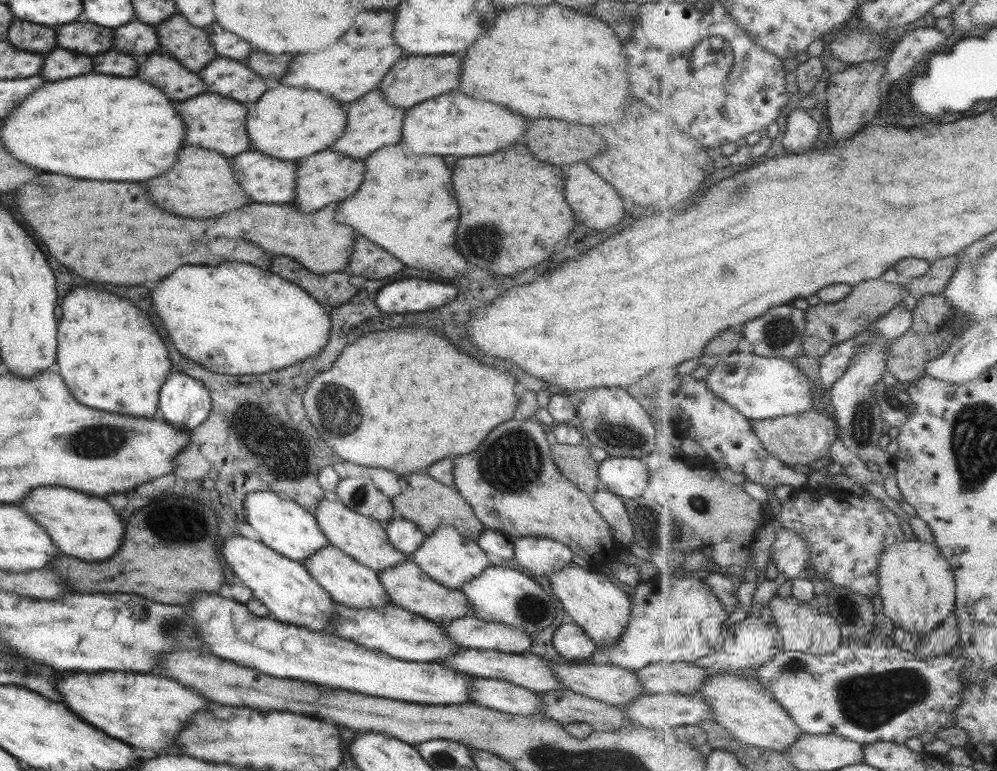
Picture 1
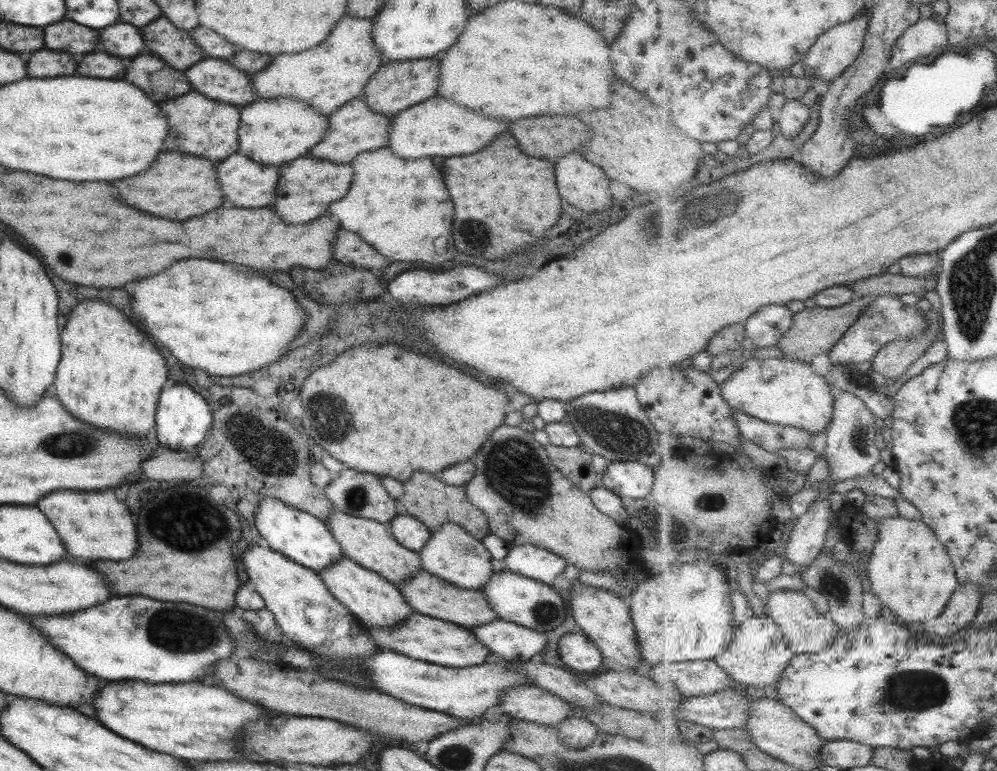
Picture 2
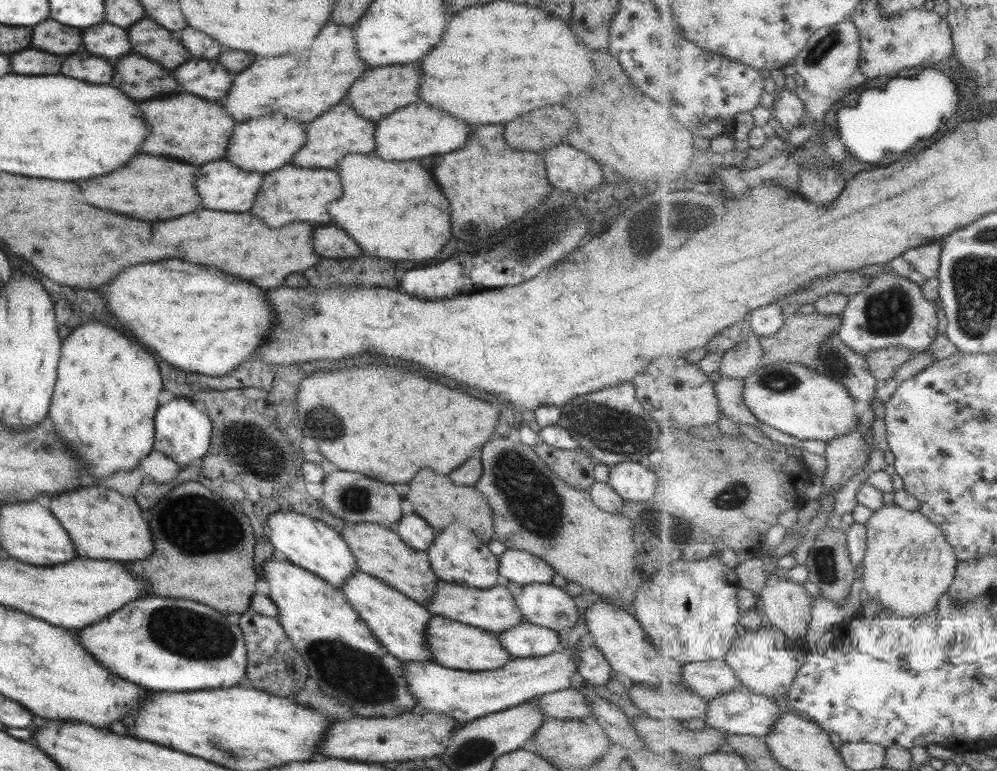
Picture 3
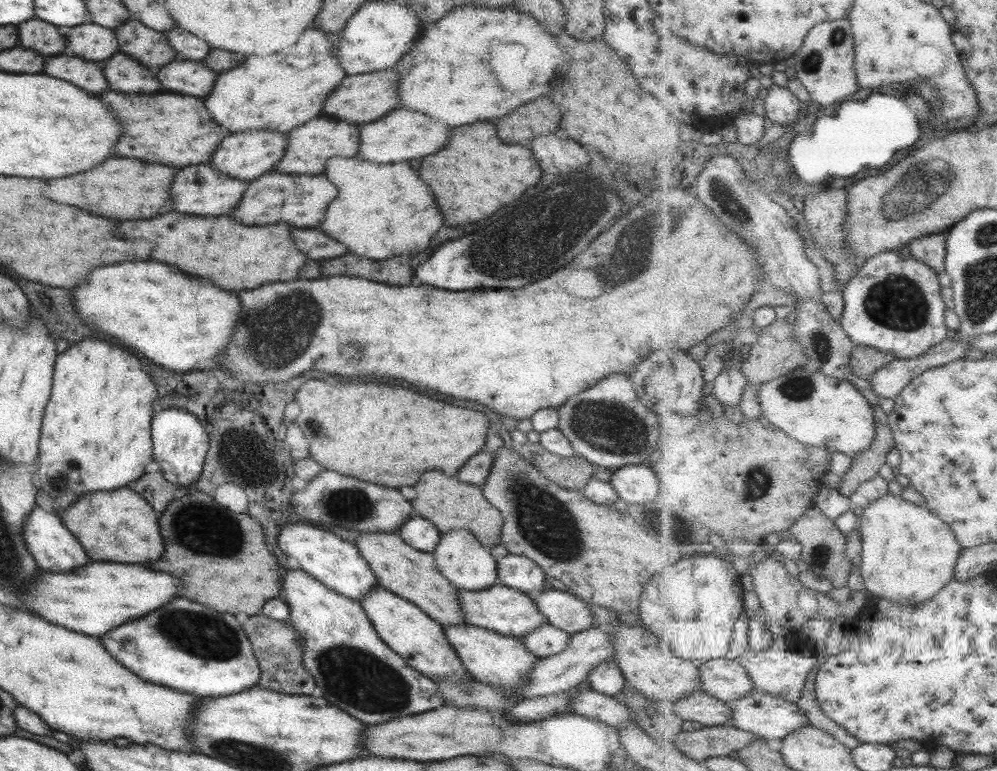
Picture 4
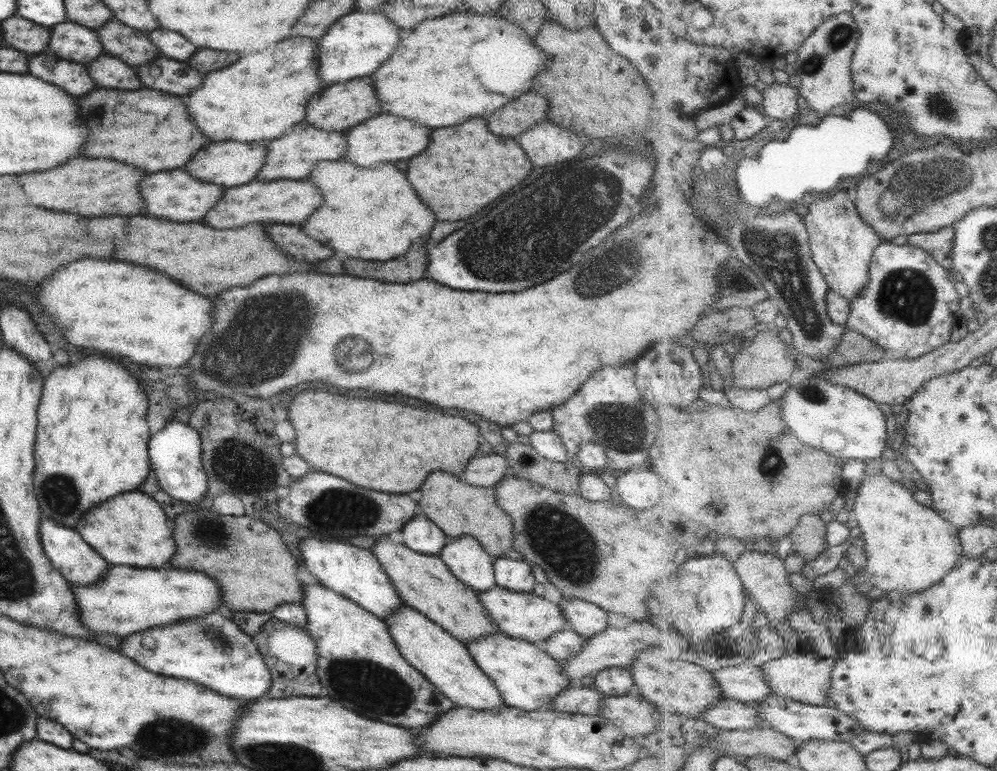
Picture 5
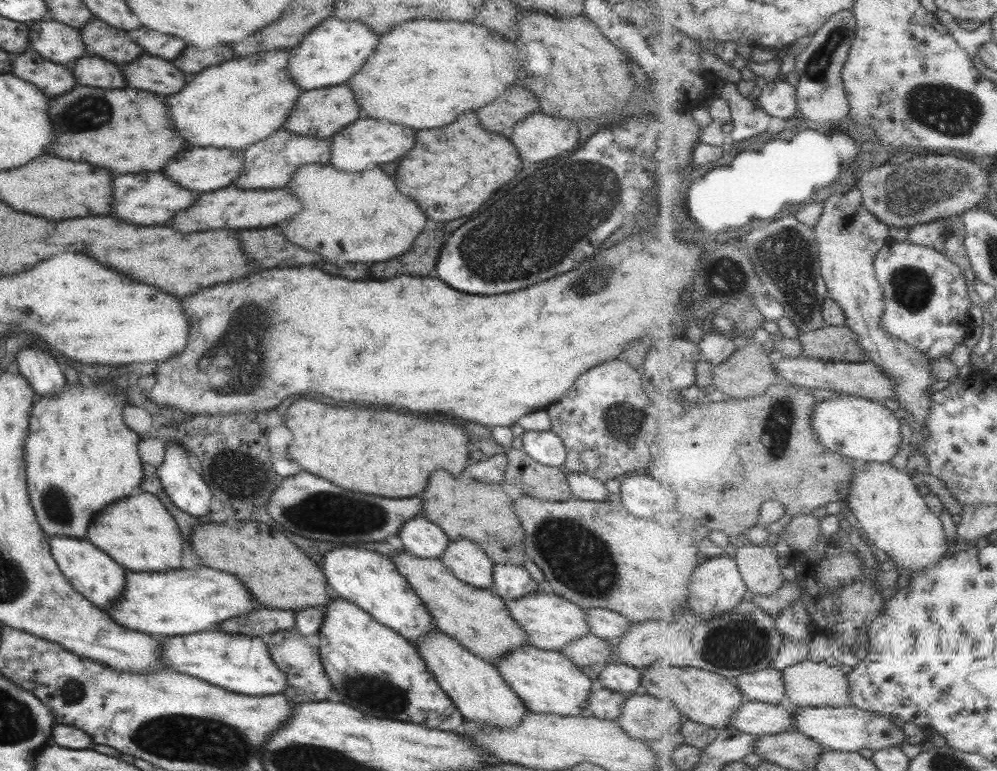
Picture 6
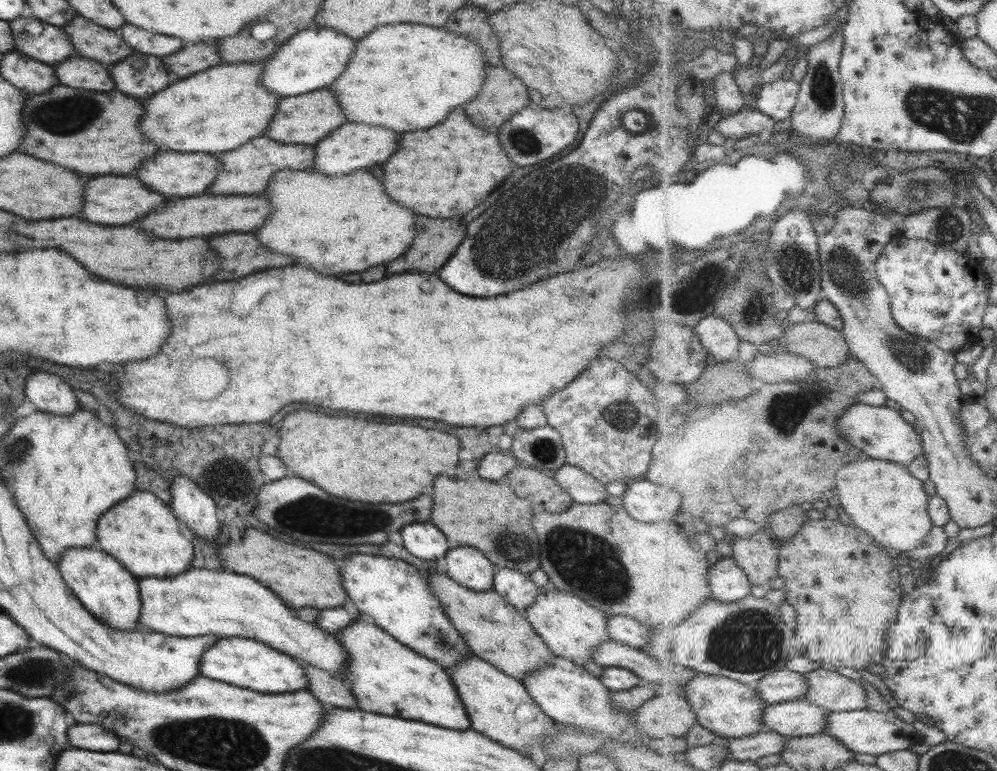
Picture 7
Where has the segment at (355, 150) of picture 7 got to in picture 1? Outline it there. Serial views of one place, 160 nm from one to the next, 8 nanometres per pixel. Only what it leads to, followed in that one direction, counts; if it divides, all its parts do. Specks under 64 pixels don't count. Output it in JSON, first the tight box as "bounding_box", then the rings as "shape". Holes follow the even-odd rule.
{"bounding_box":[400,92,529,156],"shape":[[[449,92],[405,110],[400,140],[401,144],[411,146],[415,154],[487,156],[515,144],[523,136],[527,122],[529,118],[505,106],[473,100],[461,92]]]}

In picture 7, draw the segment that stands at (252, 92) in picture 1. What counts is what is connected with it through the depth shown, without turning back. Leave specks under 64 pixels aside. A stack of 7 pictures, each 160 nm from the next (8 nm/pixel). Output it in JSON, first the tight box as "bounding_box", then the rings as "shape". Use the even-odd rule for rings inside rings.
{"bounding_box":[108,51,173,98],"shape":[[[137,51],[121,62],[108,66],[114,90],[131,94],[135,98],[149,98],[167,88],[173,77],[165,70],[160,57]]]}

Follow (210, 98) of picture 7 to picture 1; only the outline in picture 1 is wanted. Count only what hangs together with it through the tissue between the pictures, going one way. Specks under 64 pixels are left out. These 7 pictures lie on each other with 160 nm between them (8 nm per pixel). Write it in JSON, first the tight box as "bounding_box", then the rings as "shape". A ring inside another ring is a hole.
{"bounding_box":[279,12,404,105],"shape":[[[361,12],[353,26],[345,32],[343,38],[337,40],[335,46],[315,52],[315,54],[299,54],[291,62],[291,72],[281,78],[279,84],[297,86],[297,88],[313,88],[325,92],[342,105],[359,99],[363,94],[376,89],[387,71],[403,56],[404,50],[396,45],[392,32],[395,16],[389,12]]]}

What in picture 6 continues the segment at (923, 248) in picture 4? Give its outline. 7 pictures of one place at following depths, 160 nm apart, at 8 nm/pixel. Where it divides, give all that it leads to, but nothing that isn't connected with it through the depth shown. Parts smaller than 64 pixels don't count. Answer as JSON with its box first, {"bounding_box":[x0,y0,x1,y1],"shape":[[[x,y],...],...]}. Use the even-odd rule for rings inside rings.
{"bounding_box":[908,214,976,284],"shape":[[[961,214],[919,224],[909,230],[908,241],[942,252],[962,268],[969,284],[976,282],[971,261],[967,256],[967,247],[965,247],[967,227],[965,227]]]}

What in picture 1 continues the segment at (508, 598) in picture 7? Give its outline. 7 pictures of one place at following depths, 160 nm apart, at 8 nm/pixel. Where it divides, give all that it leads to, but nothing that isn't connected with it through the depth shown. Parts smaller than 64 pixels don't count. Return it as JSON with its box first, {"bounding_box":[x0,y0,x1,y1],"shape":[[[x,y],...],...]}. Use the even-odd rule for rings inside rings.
{"bounding_box":[513,537,573,576],"shape":[[[519,537],[514,539],[513,546],[514,560],[537,576],[563,570],[567,563],[571,563],[573,555],[567,546],[548,538]]]}

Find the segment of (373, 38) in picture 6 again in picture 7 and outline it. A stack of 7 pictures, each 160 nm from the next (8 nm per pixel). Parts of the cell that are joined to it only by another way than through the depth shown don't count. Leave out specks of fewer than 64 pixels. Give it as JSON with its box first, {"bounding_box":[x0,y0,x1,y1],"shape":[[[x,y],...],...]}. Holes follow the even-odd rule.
{"bounding_box":[260,25,355,99],"shape":[[[319,25],[312,26],[315,28],[307,28],[292,34],[287,42],[277,47],[275,54],[262,60],[264,69],[260,79],[267,92],[279,96],[280,99],[299,96],[313,90],[327,89],[343,74],[355,50],[355,42],[331,28],[327,30],[327,28],[319,28]]]}

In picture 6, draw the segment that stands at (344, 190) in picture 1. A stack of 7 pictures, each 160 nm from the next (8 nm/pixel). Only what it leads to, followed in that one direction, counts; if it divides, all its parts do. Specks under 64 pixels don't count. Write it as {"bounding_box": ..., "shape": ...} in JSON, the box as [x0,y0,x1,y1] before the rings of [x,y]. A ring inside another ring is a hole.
{"bounding_box":[171,186,301,232],"shape":[[[227,186],[223,190],[217,189],[209,194],[201,194],[191,208],[179,212],[173,218],[171,226],[179,232],[199,232],[217,228],[263,228],[269,224],[283,222],[299,210],[301,202],[293,194],[289,194],[289,190],[251,190]]]}

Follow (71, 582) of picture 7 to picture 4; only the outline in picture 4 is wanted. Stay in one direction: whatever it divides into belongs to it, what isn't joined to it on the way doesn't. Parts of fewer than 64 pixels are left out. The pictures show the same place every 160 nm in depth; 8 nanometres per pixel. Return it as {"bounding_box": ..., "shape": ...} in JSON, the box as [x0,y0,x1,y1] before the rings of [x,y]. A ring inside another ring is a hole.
{"bounding_box":[23,506,87,572],"shape":[[[35,506],[27,518],[23,520],[23,544],[27,548],[27,552],[31,554],[31,558],[35,560],[37,569],[47,572],[71,572],[79,566],[83,566],[87,562],[87,556],[83,554],[83,548],[79,546],[79,542],[63,528],[61,520],[51,514],[51,512],[45,512],[43,508]]]}

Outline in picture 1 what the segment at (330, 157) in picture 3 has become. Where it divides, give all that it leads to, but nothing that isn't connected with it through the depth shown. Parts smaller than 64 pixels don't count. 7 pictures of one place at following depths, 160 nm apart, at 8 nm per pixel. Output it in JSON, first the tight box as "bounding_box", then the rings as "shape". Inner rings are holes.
{"bounding_box":[327,88,404,160],"shape":[[[377,88],[373,92],[363,94],[354,102],[345,105],[347,113],[347,125],[343,134],[327,149],[343,154],[351,160],[365,159],[371,152],[381,148],[381,146],[399,144],[401,129],[403,125],[404,109],[389,106],[383,98],[383,94],[377,94]]]}

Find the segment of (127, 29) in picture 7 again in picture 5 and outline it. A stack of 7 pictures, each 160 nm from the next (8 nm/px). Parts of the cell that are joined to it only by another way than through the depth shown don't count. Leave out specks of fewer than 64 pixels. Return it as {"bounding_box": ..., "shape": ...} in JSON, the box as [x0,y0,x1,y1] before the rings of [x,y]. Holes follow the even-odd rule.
{"bounding_box":[148,28,197,62],"shape":[[[156,28],[148,33],[150,41],[158,48],[160,56],[174,60],[186,62],[192,57],[197,46],[187,42],[183,36],[177,32],[165,30],[165,28]]]}

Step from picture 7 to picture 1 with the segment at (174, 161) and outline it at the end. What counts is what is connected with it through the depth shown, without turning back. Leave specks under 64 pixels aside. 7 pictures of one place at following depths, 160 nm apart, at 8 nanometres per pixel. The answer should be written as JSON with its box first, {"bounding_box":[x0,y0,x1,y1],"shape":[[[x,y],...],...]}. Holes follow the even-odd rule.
{"bounding_box":[245,86,347,161],"shape":[[[271,86],[260,98],[247,105],[245,128],[249,150],[279,158],[283,161],[299,160],[331,146],[347,125],[346,108],[337,100],[317,92],[291,86]]]}

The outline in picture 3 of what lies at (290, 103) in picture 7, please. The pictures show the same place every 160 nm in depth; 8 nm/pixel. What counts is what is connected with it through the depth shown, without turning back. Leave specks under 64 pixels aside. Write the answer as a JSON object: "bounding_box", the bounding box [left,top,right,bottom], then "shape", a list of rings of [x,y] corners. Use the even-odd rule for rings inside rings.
{"bounding_box":[341,64,421,122],"shape":[[[419,64],[366,68],[365,72],[359,75],[359,78],[353,83],[351,90],[347,92],[347,96],[343,96],[341,102],[345,102],[361,118],[377,122],[381,118],[387,117],[387,114],[391,114],[394,110],[417,102],[419,100],[419,80],[421,80]]]}

